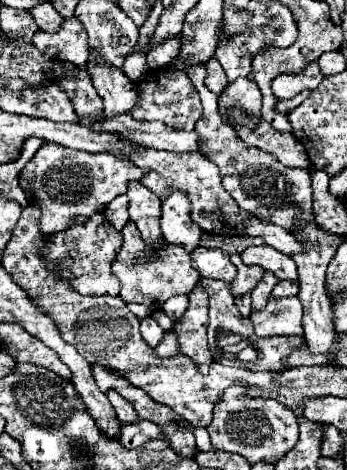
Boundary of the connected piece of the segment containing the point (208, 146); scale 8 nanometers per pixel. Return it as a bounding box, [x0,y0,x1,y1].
[166,56,314,234]

